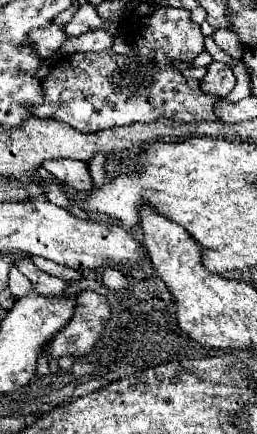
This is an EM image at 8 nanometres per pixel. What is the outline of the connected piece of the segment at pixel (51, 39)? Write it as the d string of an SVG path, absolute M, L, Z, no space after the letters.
M50 24L50 26L44 26L44 30L34 30L34 34L30 34L30 46L34 46L34 52L42 60L48 60L54 56L54 52L60 48L60 44L66 38L68 36L60 26Z

